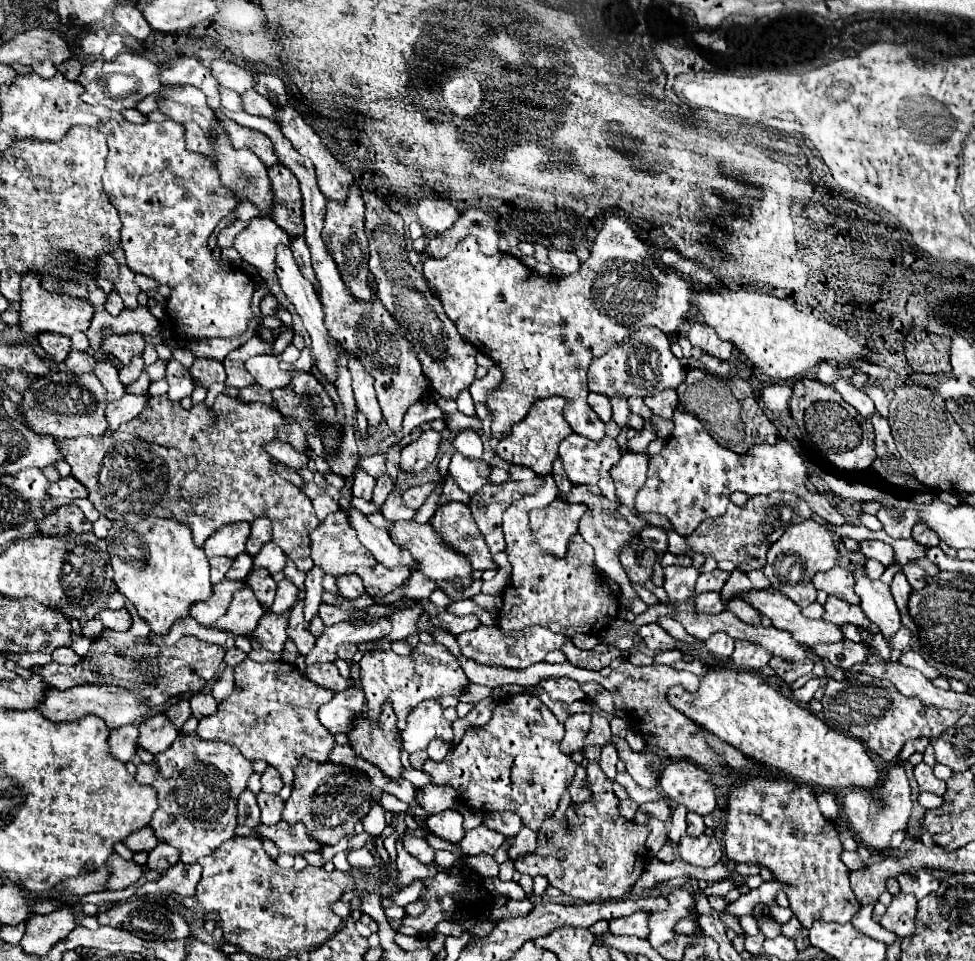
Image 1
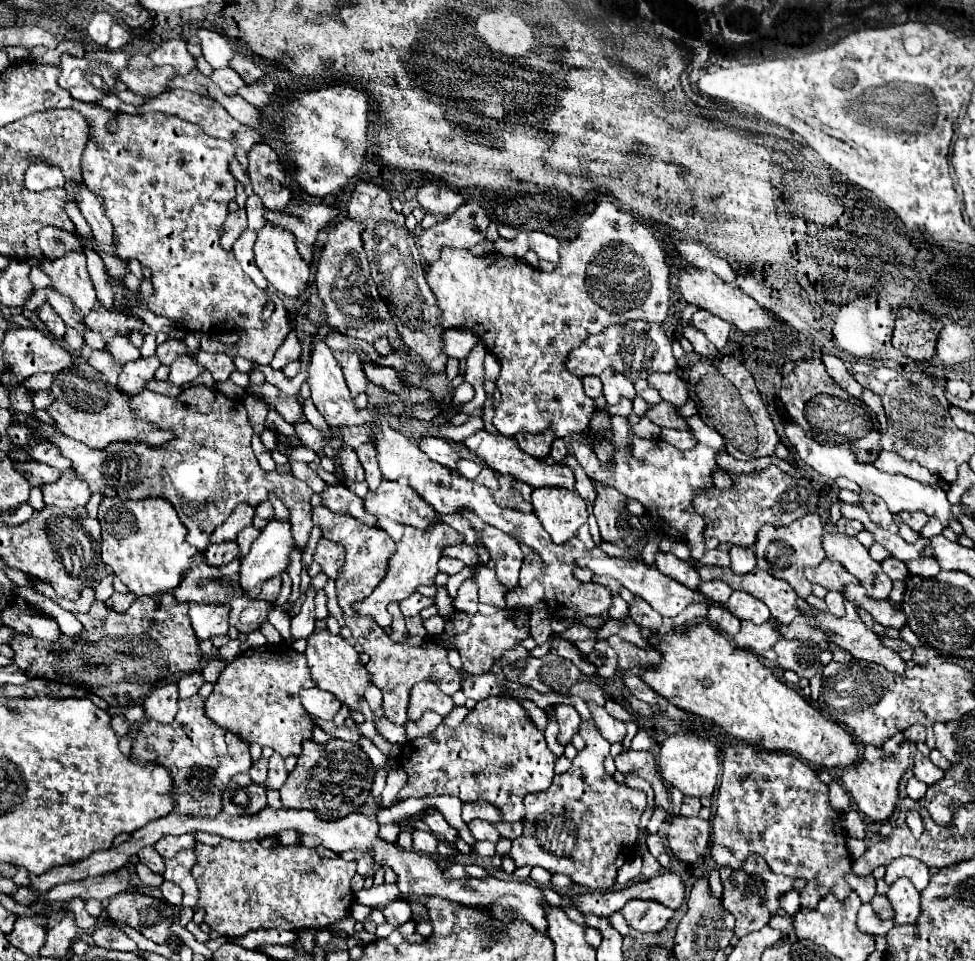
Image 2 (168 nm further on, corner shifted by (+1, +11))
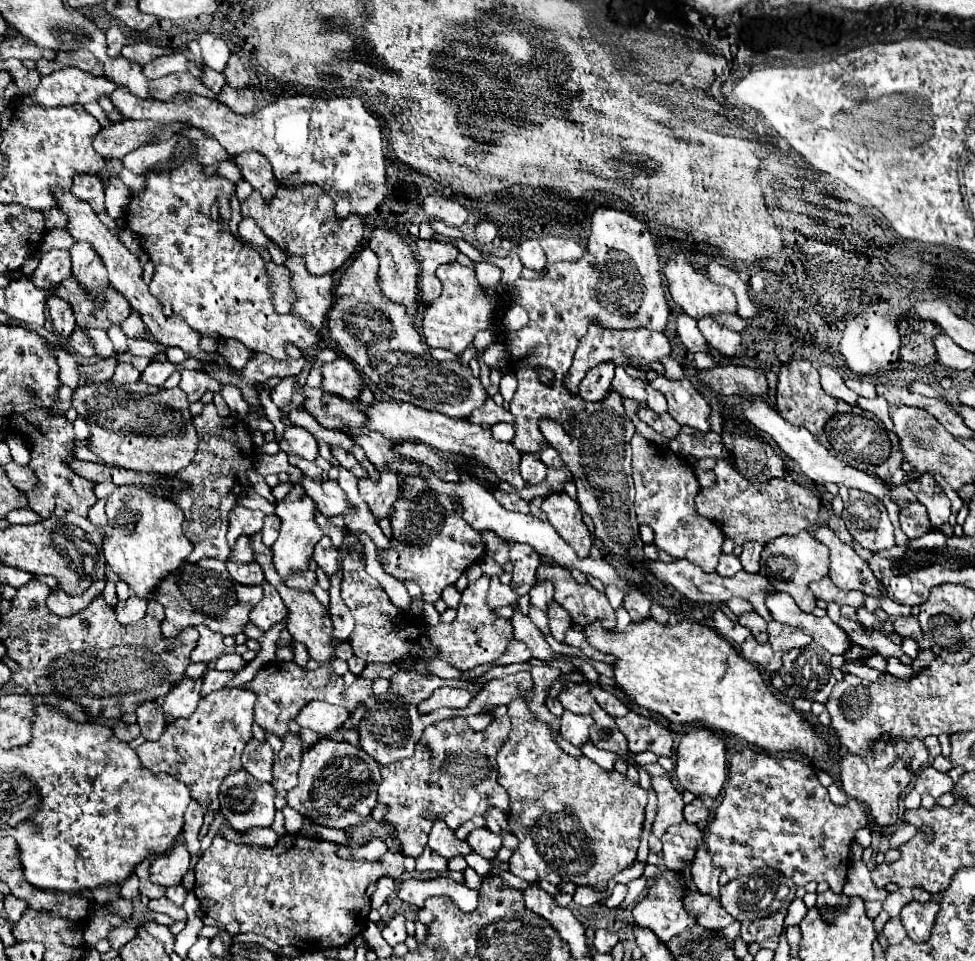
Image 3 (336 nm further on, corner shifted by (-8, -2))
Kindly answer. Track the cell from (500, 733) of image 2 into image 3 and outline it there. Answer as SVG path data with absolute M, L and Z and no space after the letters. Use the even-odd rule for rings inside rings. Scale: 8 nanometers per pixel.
M464 718L444 720L428 726L410 758L382 768L378 802L388 804L386 820L396 826L402 854L418 858L428 842L434 820L444 820L458 830L474 816L486 816L490 808L500 808L510 816L508 794L496 780L496 754L510 732L510 718L494 718L486 730L474 732Z

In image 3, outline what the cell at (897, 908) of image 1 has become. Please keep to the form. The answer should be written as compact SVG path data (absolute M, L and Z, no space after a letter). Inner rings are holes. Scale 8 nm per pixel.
M930 900L930 902L908 902L902 912L902 924L908 932L908 938L914 942L926 942L930 938L930 930L934 924L938 912L938 902Z

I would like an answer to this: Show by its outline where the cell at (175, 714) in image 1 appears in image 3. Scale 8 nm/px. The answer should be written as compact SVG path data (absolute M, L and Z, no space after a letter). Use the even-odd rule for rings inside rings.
M210 668L206 674L204 674L204 678L202 678L202 696L208 696L210 692L218 692L218 690L222 690L224 686L226 686L226 682L228 680L232 680L234 678L234 672L218 672L218 670L214 670L214 668Z

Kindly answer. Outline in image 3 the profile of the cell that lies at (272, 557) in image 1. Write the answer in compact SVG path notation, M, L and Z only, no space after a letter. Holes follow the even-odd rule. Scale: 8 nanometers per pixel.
M250 536L238 538L236 546L230 552L230 560L232 562L252 562L254 560L254 548L250 544Z

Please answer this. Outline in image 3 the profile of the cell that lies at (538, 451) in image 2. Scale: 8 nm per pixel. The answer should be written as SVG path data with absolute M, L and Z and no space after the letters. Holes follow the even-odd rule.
M522 454L520 474L522 474L522 478L526 478L526 482L540 484L546 480L546 472L548 472L548 468L544 466L544 462L540 460L538 454Z

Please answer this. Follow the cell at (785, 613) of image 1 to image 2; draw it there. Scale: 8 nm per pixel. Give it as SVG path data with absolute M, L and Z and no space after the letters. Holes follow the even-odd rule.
M689 561L689 563L697 567L701 581L721 579L731 589L745 591L757 597L759 601L763 601L769 607L771 617L777 619L779 623L791 623L799 615L801 607L803 609L809 607L801 597L795 595L793 587L785 579L777 579L761 569L753 569L753 573L737 575L731 571L731 567L717 567L717 565L709 567L709 565L699 565L695 561Z

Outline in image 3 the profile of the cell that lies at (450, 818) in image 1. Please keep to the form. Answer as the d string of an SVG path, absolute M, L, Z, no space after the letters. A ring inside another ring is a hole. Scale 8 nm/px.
M434 822L428 838L428 846L438 852L444 858L454 858L454 856L468 856L470 844L466 840L456 838L456 834L444 824L444 822Z

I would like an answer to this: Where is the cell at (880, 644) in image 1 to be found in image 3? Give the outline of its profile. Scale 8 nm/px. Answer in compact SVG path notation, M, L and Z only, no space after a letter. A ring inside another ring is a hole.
M860 608L860 610L858 610L858 620L860 620L866 628L874 628L874 630L880 630L880 632L884 632L884 630L886 630L886 626L884 626L882 622L878 622L878 620L876 620L876 616L874 616L872 612L866 612L864 608Z

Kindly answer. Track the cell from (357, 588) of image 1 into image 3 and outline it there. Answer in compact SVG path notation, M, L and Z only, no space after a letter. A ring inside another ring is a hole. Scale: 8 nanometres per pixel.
M324 536L318 544L316 544L316 550L314 550L314 562L328 574L328 576L334 576L340 566L338 566L338 550L332 546L330 538Z

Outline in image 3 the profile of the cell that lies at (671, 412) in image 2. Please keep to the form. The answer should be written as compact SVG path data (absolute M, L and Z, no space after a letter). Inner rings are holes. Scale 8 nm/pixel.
M682 426L678 436L670 440L670 450L678 456L696 456L696 458L728 458L730 452L726 450L720 434L716 432L700 432L690 426Z

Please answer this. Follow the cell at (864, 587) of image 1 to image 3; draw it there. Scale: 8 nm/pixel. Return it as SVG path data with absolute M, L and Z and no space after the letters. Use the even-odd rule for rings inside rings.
M822 526L816 530L814 538L818 538L830 550L830 578L842 590L862 590L874 598L886 598L888 592L882 582L874 576L870 566L854 552L850 544L842 544L838 536L828 528Z

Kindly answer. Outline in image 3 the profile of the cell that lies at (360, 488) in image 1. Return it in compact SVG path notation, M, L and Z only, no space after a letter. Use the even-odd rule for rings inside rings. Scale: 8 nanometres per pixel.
M334 446L332 448L332 456L340 462L340 466L344 466L344 468L348 468L358 480L362 480L362 478L368 478L368 474L366 474L366 470L362 470L362 466L358 464L358 460L350 454L350 452L346 452L346 450L342 450L340 446Z

